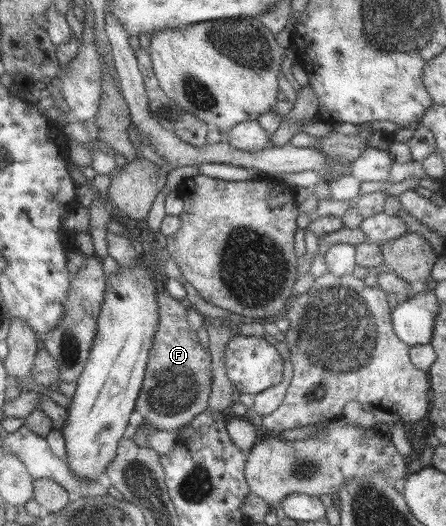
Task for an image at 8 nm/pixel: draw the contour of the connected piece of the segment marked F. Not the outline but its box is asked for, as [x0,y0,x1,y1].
[134,290,210,431]

